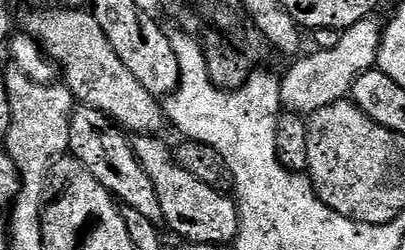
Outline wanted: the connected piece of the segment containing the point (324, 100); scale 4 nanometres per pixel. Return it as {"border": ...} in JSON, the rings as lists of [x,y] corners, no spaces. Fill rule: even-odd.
{"border":[[[367,18],[356,22],[341,33],[342,36],[331,48],[322,48],[319,52],[314,52],[311,56],[306,56],[303,60],[298,60],[290,68],[290,73],[282,80],[282,91],[288,97],[288,104],[300,114],[316,114],[324,106],[332,106],[338,100],[347,99],[353,93],[354,83],[378,63],[378,55],[382,50],[384,37],[384,24],[375,18]]]}

